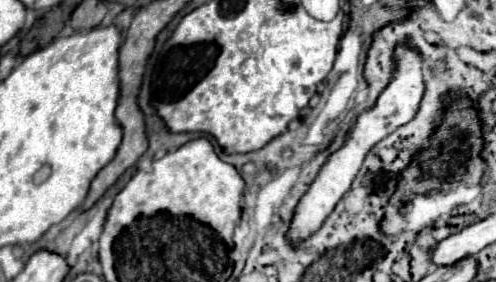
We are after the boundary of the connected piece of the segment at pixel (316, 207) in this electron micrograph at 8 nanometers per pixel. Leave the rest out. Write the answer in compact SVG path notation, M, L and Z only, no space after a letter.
M398 46L396 52L396 72L394 72L394 80L390 82L390 86L380 94L378 102L374 108L362 112L354 124L354 128L350 130L346 144L334 152L328 162L322 166L322 170L318 172L314 184L310 186L310 190L304 194L304 198L300 200L288 238L290 242L300 242L304 238L308 238L312 232L316 232L320 228L320 224L326 220L326 216L334 210L334 206L338 204L338 200L344 196L344 192L350 188L354 176L358 174L368 150L380 142L384 136L388 136L390 132L394 132L398 126L410 122L418 110L418 104L422 100L424 94L424 82L422 82L422 58L408 50L406 46Z

